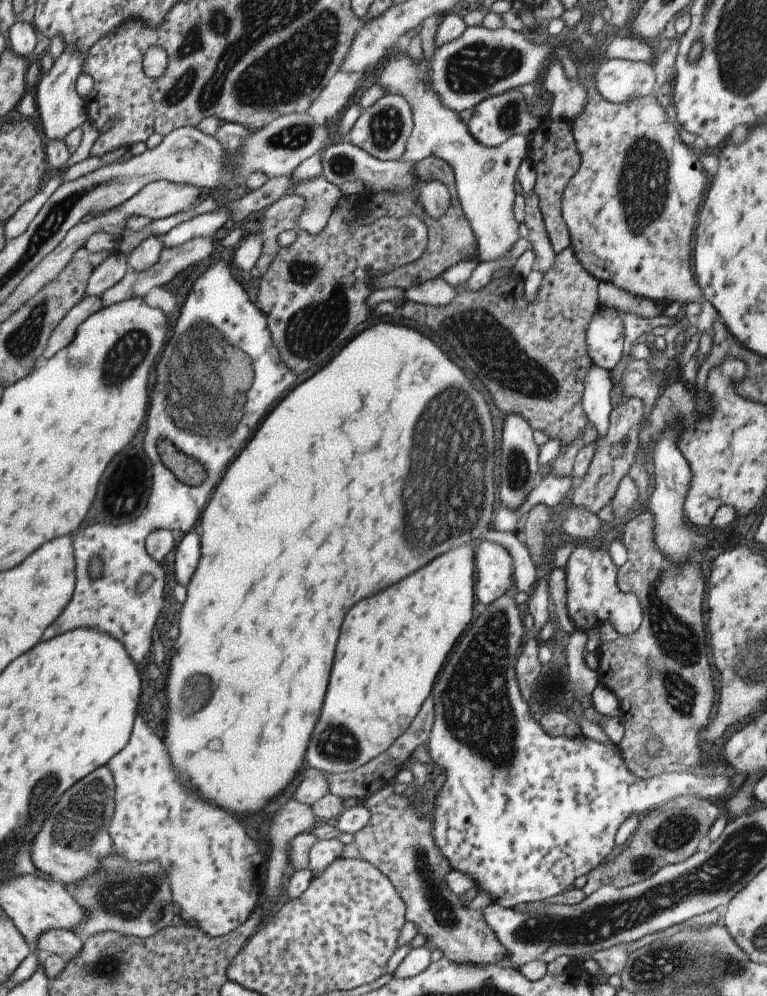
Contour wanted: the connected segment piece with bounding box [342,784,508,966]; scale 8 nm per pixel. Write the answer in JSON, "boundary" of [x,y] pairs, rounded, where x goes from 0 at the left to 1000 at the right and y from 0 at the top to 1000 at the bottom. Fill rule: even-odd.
{"boundary":[[[503,787],[499,792],[476,801],[471,806],[482,813],[482,823],[472,833],[460,837],[459,845],[449,848],[446,862],[467,861],[488,867],[511,886],[519,900],[527,904],[528,924],[540,926],[545,936],[555,940],[557,948],[563,953],[574,952],[579,962],[597,968],[623,970],[660,966],[662,956],[649,946],[630,915],[610,913],[605,910],[605,904],[584,892],[581,878],[587,878],[592,871],[566,847],[566,819],[548,820],[538,805],[538,794],[516,797],[511,787]]]}

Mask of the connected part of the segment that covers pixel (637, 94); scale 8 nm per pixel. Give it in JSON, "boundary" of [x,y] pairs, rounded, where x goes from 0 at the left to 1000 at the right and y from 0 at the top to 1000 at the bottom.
{"boundary":[[[798,58],[778,66],[774,84],[787,100],[811,103],[853,94],[858,84],[850,62]]]}

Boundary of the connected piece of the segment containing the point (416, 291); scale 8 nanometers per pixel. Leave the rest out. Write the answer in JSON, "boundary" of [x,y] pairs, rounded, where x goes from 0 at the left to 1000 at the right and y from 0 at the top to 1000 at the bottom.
{"boundary":[[[575,277],[550,285],[537,286],[528,293],[528,300],[532,302],[566,307],[587,305],[592,297],[597,297],[597,293]]]}

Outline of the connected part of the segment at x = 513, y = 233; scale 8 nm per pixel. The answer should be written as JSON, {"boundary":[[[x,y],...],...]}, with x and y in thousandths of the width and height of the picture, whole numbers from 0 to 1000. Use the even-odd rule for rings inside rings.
{"boundary":[[[511,53],[492,69],[490,83],[503,90],[503,94],[514,94],[514,96],[524,96],[532,106],[535,106],[536,113],[538,114],[538,133],[533,137],[529,144],[529,153],[520,161],[537,161],[545,163],[557,156],[566,156],[580,161],[593,173],[593,184],[596,187],[596,194],[598,202],[605,212],[611,226],[615,228],[622,241],[622,255],[623,261],[652,261],[657,259],[668,247],[673,245],[673,241],[678,238],[675,235],[677,223],[670,217],[670,199],[673,199],[673,191],[670,190],[670,181],[673,181],[673,173],[678,163],[687,158],[690,152],[691,142],[683,139],[681,135],[673,135],[668,139],[662,139],[657,145],[648,148],[635,148],[626,145],[623,141],[618,140],[613,135],[613,131],[602,120],[600,114],[576,106],[571,92],[566,92],[563,88],[563,68],[561,62],[563,54],[550,53],[551,57],[548,61],[538,61],[531,53]],[[557,73],[561,74],[561,79],[555,80]]]}

